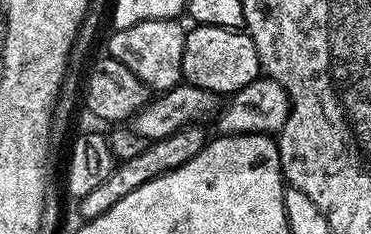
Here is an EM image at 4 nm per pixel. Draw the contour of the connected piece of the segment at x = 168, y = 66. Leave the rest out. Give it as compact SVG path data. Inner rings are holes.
M173 18L144 20L123 30L114 30L106 42L105 53L115 58L124 68L131 70L147 88L154 92L165 92L183 81L182 61L186 30L181 21Z

